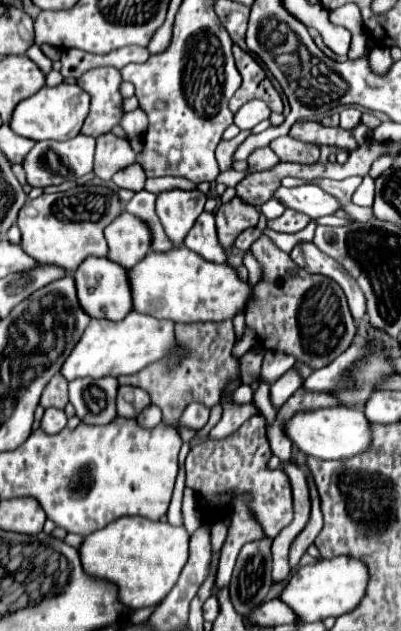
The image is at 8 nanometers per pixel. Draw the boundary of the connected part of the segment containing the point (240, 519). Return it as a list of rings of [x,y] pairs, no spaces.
[[[239,497],[237,501],[233,501],[231,507],[231,517],[229,517],[229,533],[227,539],[221,547],[221,555],[219,555],[219,565],[217,565],[217,573],[215,573],[215,589],[213,593],[221,591],[223,587],[229,585],[231,579],[231,571],[235,565],[235,559],[239,555],[239,549],[249,543],[249,541],[259,541],[265,537],[265,533],[261,531],[261,525],[257,523],[257,519],[251,515],[251,511],[245,507],[245,501]]]

